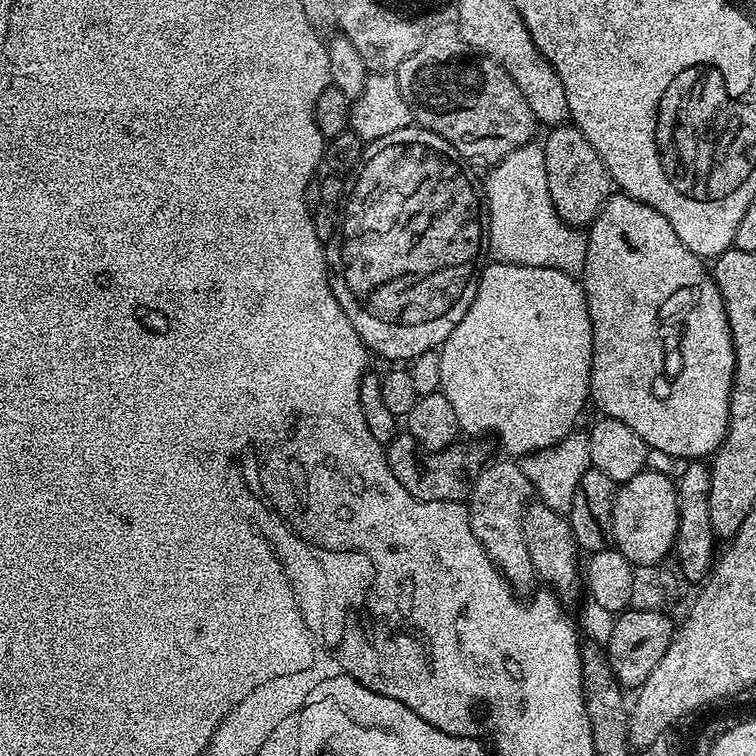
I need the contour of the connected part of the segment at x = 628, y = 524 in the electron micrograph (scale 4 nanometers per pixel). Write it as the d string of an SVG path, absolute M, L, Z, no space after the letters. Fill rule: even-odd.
M645 470L623 481L613 504L612 524L616 551L621 552L633 566L651 569L667 561L676 547L678 534L678 498L673 477L664 472Z

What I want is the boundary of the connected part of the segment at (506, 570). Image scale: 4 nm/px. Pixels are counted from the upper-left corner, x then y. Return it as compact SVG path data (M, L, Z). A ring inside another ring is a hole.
M503 458L481 469L468 499L474 536L493 564L515 589L528 588L536 580L524 536L524 510L531 501L533 481L517 461Z

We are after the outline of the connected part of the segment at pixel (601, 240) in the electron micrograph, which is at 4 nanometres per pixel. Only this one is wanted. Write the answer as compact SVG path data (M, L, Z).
M623 194L613 195L604 209L596 215L587 229L588 249L586 262L582 273L584 297L588 303L588 313L592 323L592 373L588 390L591 403L601 408L603 415L609 420L626 422L642 442L646 442L653 453L661 452L664 456L677 456L680 462L691 462L708 458L719 448L728 432L730 418L730 398L732 397L732 379L736 369L736 351L732 345L732 336L728 332L728 319L722 302L722 294L718 290L713 273L701 257L695 256L684 245L682 238L674 234L674 226L658 210L638 202L632 196Z

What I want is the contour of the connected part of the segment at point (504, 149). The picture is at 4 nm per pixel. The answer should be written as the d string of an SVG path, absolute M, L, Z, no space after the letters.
M447 26L432 32L424 48L416 55L406 58L406 62L402 62L396 69L395 76L397 88L412 111L413 121L419 127L428 128L450 142L450 146L458 150L460 157L473 165L491 166L498 163L506 158L506 154L529 143L533 139L532 131L538 128L538 121L526 98L522 98L522 90L518 90L514 78L510 78L510 74L506 74L506 70L498 62L494 62L489 56L480 55L469 46L460 37L459 27Z

